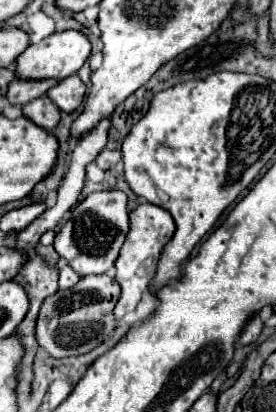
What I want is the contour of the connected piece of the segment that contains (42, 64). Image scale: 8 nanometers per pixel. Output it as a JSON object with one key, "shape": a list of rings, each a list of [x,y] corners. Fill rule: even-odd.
{"shape":[[[78,30],[54,32],[52,36],[44,38],[42,42],[28,46],[24,50],[24,54],[20,54],[20,60],[16,60],[18,76],[20,78],[32,78],[32,80],[42,80],[42,78],[64,80],[66,76],[72,76],[82,68],[82,64],[90,56],[90,52],[92,52],[92,46],[82,32],[78,32]]]}

